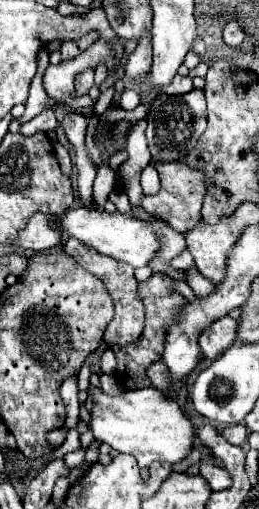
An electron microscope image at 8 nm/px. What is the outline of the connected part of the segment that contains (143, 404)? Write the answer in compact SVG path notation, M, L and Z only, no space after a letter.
M90 388L90 398L94 402L92 420L90 420L90 430L94 432L94 438L104 444L110 444L116 452L124 452L124 454L134 456L142 468L150 466L152 462L176 464L176 462L182 462L190 456L192 446L194 446L194 438L196 438L194 424L190 422L186 412L180 408L176 398L168 396L166 392L154 390L154 388L142 388L142 390L124 390L118 396L108 396L100 388Z

